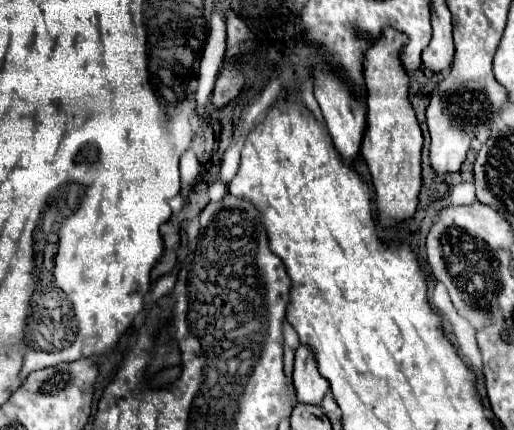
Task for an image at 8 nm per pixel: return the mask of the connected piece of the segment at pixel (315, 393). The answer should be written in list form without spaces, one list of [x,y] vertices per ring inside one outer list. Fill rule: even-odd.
[[[301,344],[295,352],[293,382],[295,382],[299,402],[319,404],[323,400],[323,396],[329,392],[329,382],[325,382],[325,378],[321,378],[319,370],[317,370],[317,362],[313,358],[313,350],[309,350],[309,346],[305,346],[305,344]]]

